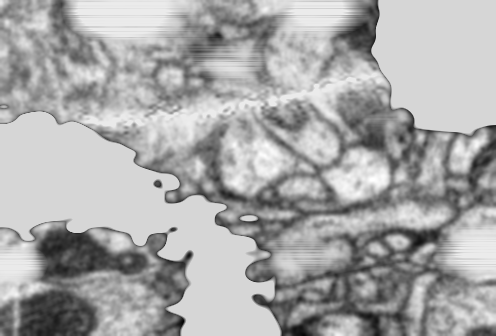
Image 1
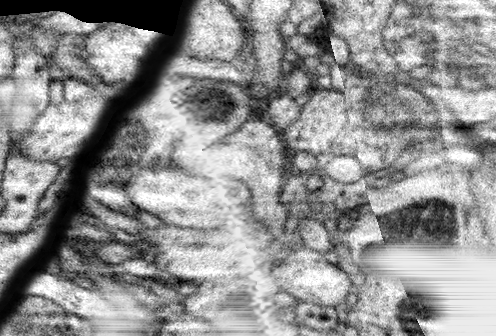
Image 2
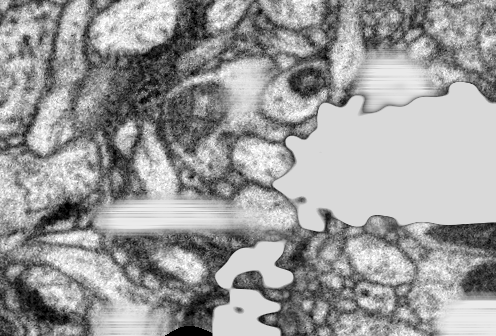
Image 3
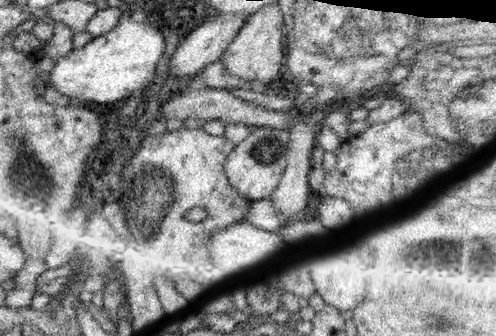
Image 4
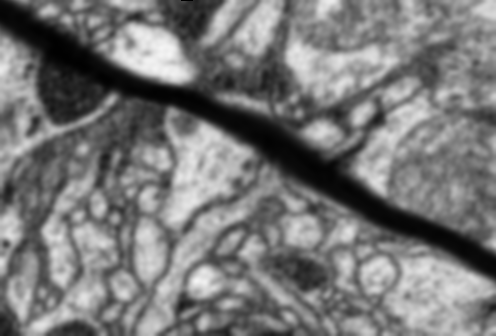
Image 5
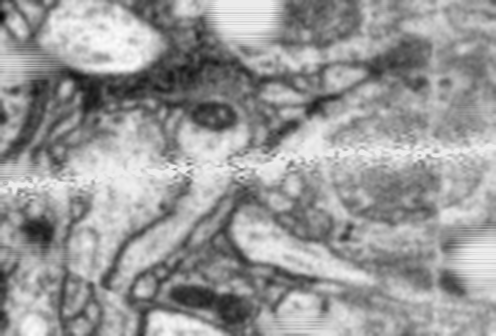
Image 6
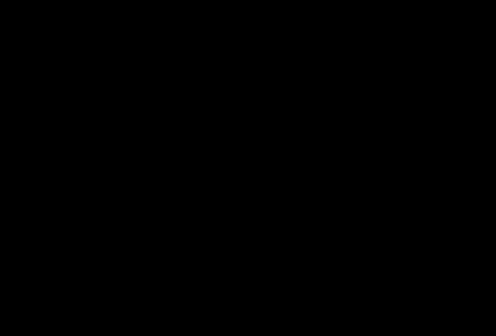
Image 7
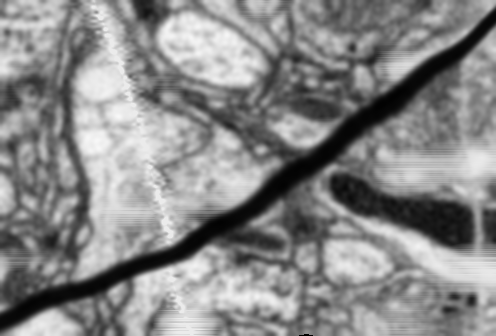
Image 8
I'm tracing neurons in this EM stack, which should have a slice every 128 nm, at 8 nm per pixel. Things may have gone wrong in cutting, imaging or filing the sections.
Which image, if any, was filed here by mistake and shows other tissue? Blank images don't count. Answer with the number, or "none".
none

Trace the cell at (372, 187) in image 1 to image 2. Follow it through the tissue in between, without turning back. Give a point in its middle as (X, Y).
(180, 200)

